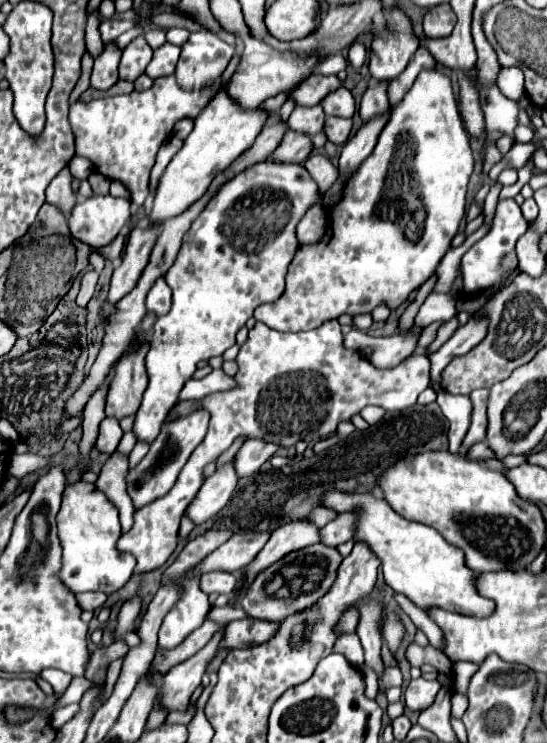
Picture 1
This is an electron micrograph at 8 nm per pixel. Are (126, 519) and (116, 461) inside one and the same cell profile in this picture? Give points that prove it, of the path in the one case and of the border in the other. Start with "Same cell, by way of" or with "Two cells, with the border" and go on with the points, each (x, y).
Same cell, by way of (117, 490)

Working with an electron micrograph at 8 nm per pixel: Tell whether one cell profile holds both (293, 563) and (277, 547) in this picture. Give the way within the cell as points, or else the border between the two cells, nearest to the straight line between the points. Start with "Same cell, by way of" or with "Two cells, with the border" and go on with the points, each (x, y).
Two cells, with the border (254, 580), (258, 572), (264, 571), (264, 568), (268, 568), (268, 566), (287, 556), (290, 552), (300, 551), (302, 548), (320, 542)

